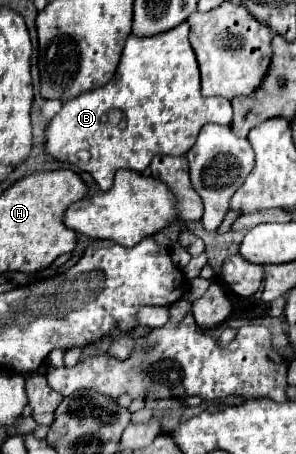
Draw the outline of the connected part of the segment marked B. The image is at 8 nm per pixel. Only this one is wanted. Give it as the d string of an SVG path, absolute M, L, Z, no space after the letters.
M181 22L167 34L155 34L149 38L135 38L135 34L131 34L113 80L103 88L63 102L59 114L47 128L45 152L61 162L75 164L80 170L91 172L99 188L107 192L113 186L113 176L117 170L127 168L143 172L151 164L153 156L183 156L195 144L197 134L205 124L229 124L231 118L233 108L229 100L201 96L199 66L189 44L189 26L187 22Z

